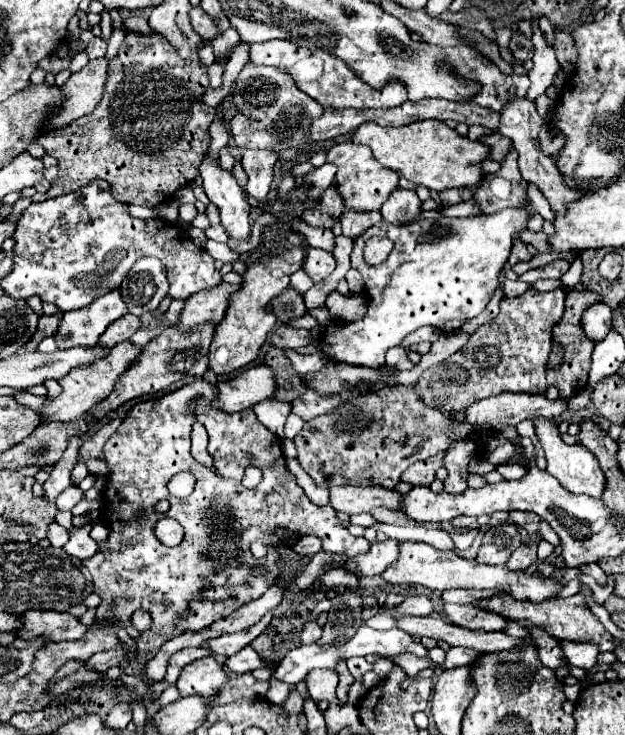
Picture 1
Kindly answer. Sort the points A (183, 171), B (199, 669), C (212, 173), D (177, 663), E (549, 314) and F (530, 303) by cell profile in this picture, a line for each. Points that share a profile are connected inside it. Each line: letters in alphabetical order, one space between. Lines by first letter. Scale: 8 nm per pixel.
A
B
C
D
E F

